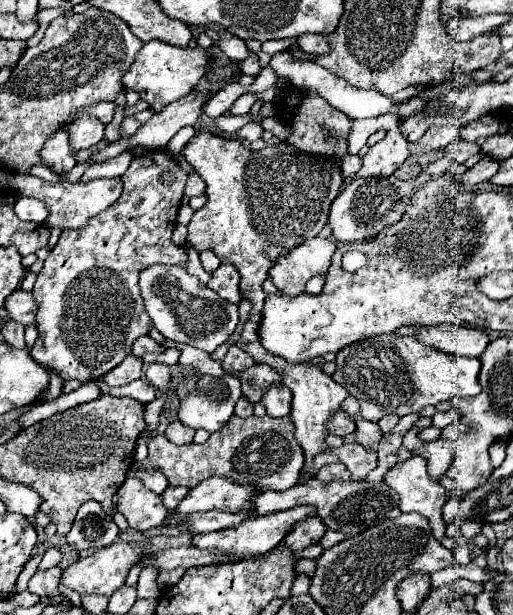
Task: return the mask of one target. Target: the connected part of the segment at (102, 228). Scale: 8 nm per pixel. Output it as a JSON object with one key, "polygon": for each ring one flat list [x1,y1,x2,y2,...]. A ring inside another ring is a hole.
{"polygon":[[148,151,142,157,134,157,128,171,122,175,124,191,112,207,94,215,80,229,62,229,62,235,56,247,44,261,42,271,38,273,34,285,34,299,38,303,36,311,36,327,38,339,30,349,34,361,48,365,62,379,76,379,80,383,88,383,90,379,102,379,108,371,122,363,122,359,132,351,132,345,138,337,148,335,154,327,152,319,144,309,144,299,138,287,138,275,142,269,162,263,162,265,182,265,186,267,188,255,184,247,178,247,170,241,178,203,184,195,188,173,184,173,174,159,164,155,164,151],[170,171,174,181,170,185,162,183,162,173]]}

